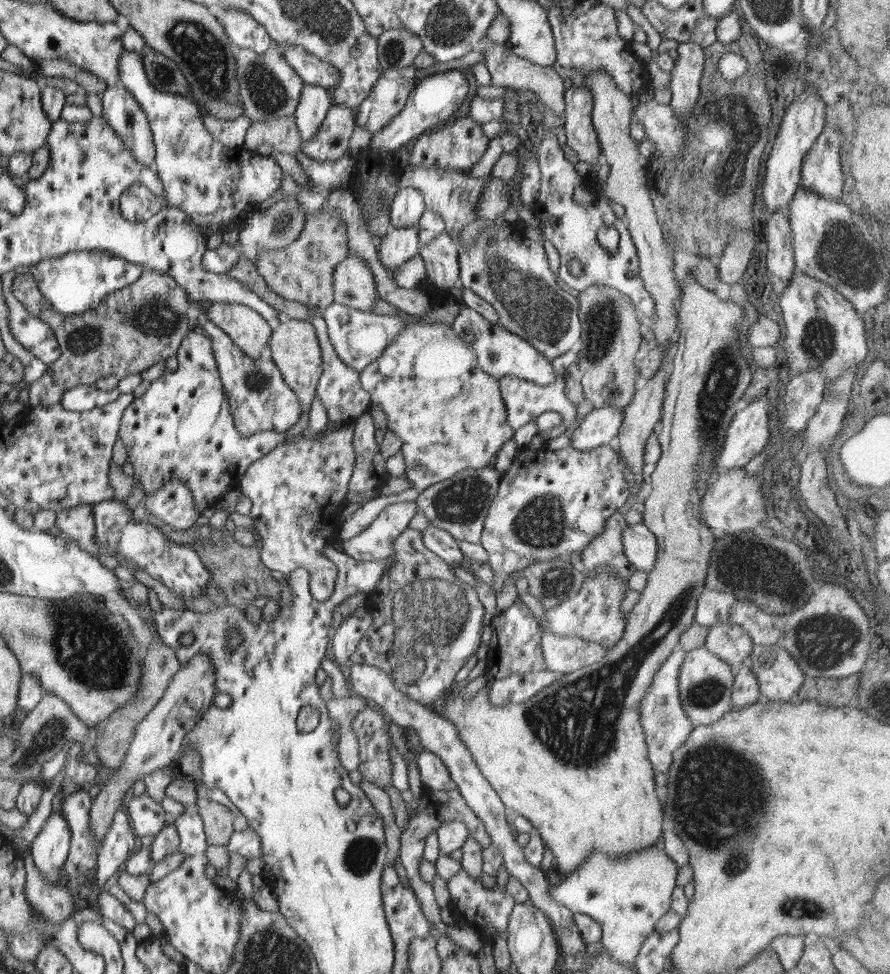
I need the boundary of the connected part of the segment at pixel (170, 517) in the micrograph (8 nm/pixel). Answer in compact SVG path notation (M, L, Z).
M177 478L167 480L143 502L148 512L178 531L192 529L200 517L190 488Z

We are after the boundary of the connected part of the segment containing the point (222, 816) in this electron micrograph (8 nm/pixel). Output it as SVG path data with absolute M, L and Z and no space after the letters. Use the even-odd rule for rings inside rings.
M198 798L196 807L203 822L207 844L226 846L233 833L233 819L230 809L209 798Z

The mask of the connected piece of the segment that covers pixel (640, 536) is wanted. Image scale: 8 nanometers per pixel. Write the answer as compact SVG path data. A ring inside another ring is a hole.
M644 524L627 526L622 532L622 543L626 558L636 570L649 573L654 568L658 541L648 527Z

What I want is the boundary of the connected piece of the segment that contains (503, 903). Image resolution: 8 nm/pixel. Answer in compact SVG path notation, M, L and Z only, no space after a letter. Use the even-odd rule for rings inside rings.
M462 869L452 880L447 881L447 887L451 894L449 909L456 920L456 925L460 929L473 928L474 932L483 944L492 945L491 940L495 938L493 934L503 932L507 936L507 926L510 912L514 908L515 898L506 890L495 887L484 887L482 879L474 879L464 869Z

